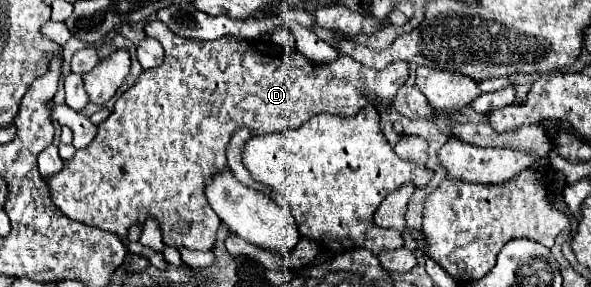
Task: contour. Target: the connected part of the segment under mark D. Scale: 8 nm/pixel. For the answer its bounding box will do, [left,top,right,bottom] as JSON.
[46,19,410,251]

